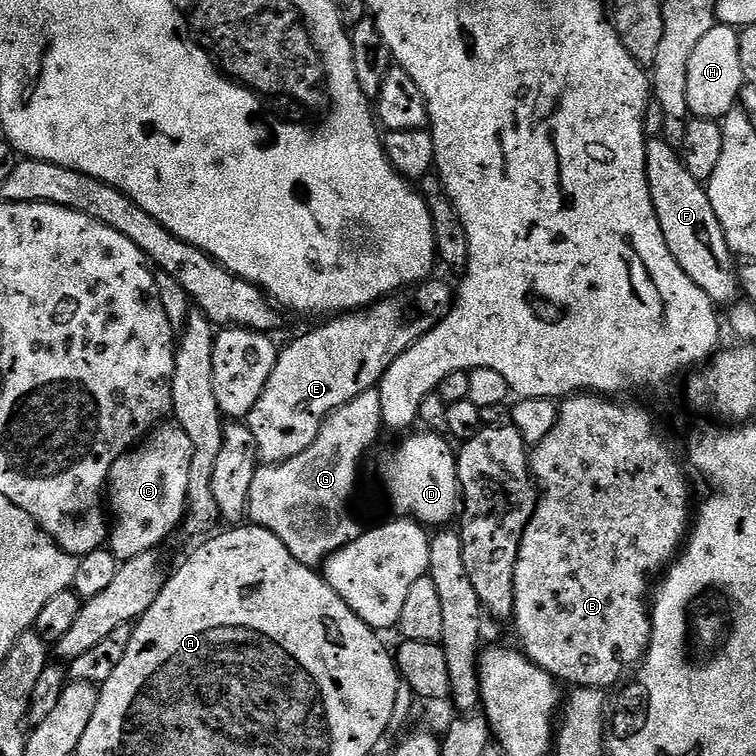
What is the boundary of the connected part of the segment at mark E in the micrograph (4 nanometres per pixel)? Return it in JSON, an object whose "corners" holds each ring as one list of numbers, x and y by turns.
{"corners":[[436,279,423,281,413,291,417,291,412,300,420,315,413,320,403,320,403,306,395,304,395,299,385,298,363,310,337,315,324,322,329,324,279,349,264,393,254,402,246,417,250,434,254,434,256,455,264,464,281,464,307,450,314,438,318,438,318,430,330,413,358,398,358,394,373,391,384,372,390,370,394,358,406,354,418,338,446,318,454,303,454,288,446,281]]}

